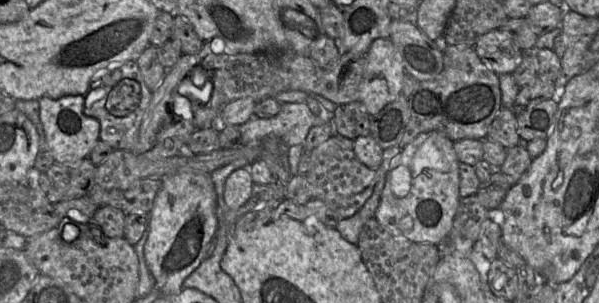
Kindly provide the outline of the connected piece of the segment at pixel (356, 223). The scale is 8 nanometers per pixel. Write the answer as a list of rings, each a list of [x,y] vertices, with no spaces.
[[[385,175],[378,179],[372,195],[367,199],[364,205],[354,215],[341,219],[335,226],[337,231],[348,242],[357,245],[363,226],[369,219],[375,217],[375,212],[380,204],[384,184]]]

